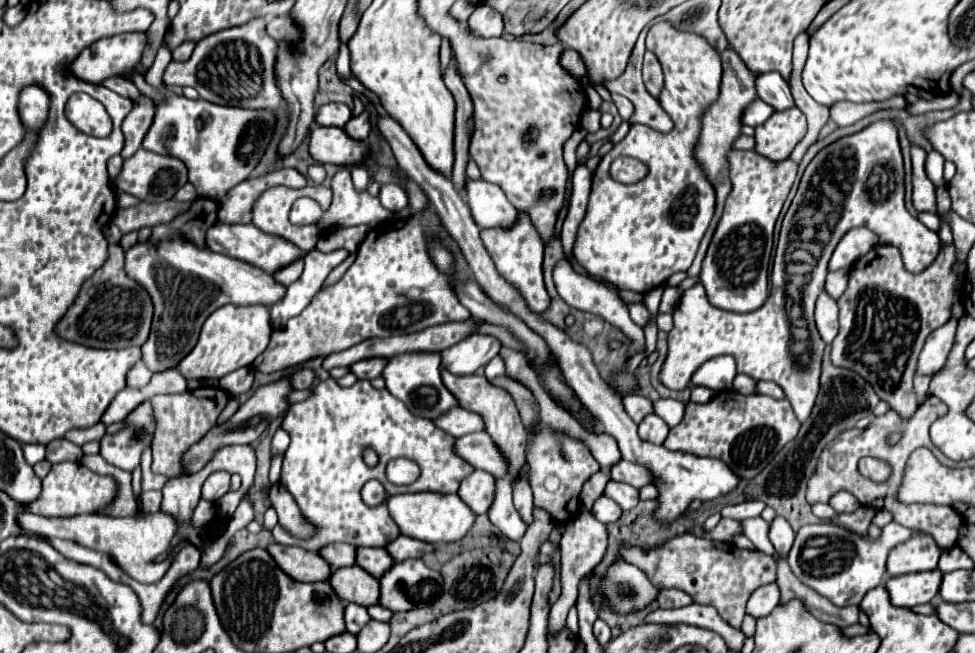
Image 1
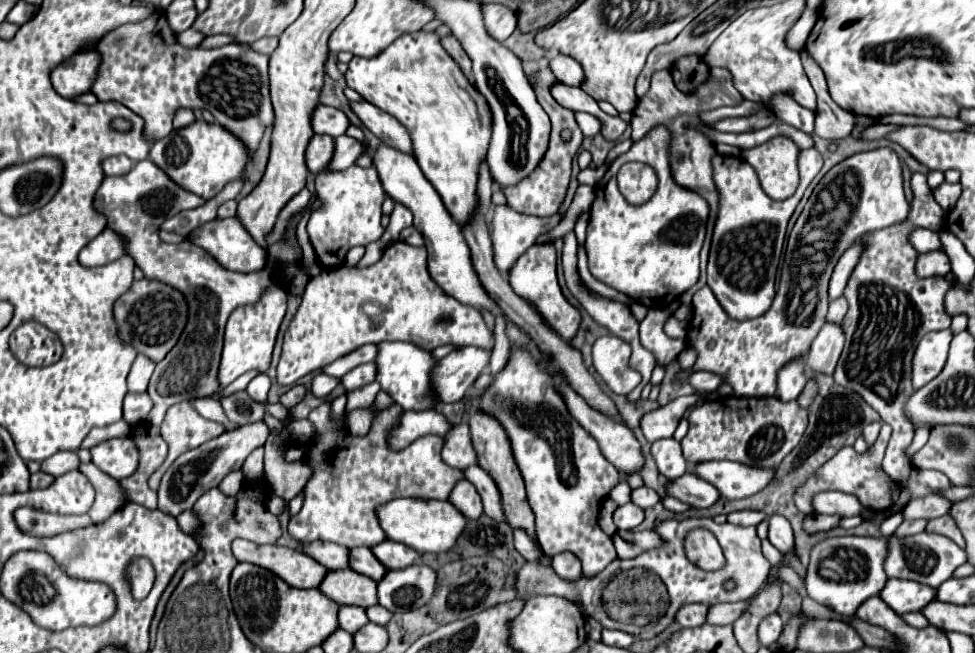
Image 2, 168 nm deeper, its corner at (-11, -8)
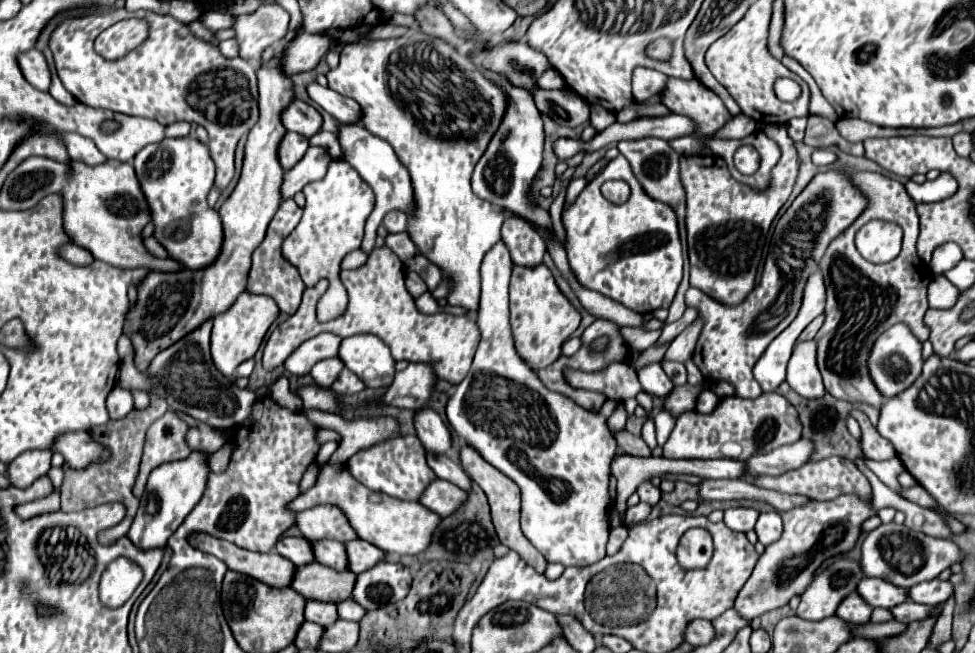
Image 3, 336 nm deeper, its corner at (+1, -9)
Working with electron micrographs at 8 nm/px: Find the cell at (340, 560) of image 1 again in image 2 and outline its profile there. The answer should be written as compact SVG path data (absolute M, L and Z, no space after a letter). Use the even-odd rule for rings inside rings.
M314 541L314 543L310 543L308 547L304 547L304 553L308 553L312 559L316 559L318 563L322 563L322 565L324 565L326 569L330 569L330 571L348 569L350 549L344 547L344 545Z

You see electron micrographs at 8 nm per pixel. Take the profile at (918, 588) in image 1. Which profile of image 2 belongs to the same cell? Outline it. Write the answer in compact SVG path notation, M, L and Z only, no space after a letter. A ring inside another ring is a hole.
M888 579L880 597L892 607L898 615L920 611L936 599L936 589L924 587L922 583L908 583L906 579Z

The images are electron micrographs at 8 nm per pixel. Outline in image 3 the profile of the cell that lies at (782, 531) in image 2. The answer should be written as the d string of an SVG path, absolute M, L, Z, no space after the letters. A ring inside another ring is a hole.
M774 510L762 512L762 514L758 516L758 522L756 522L754 530L756 530L756 534L758 534L758 540L760 540L764 546L776 542L776 540L780 538L780 534L782 534L782 518L780 518L780 514L774 512Z

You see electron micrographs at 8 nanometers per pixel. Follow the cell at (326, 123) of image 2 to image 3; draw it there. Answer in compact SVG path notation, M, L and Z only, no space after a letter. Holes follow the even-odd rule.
M292 100L280 114L280 120L284 122L286 130L298 132L306 138L314 136L322 126L322 116L316 112L316 108L302 100Z

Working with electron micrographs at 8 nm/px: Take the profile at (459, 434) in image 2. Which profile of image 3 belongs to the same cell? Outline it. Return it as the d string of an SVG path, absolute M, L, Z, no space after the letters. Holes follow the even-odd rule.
M420 408L414 416L416 436L422 446L430 452L448 452L452 446L450 428L442 422L442 418L432 408Z

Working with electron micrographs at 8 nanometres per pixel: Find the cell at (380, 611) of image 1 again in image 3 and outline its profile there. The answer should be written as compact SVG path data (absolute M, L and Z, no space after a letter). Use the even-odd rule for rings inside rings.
M348 598L348 600L344 600L344 602L336 604L336 606L338 606L338 616L340 616L342 620L358 622L358 620L366 614L366 610L360 608L360 604L356 604L352 598Z

